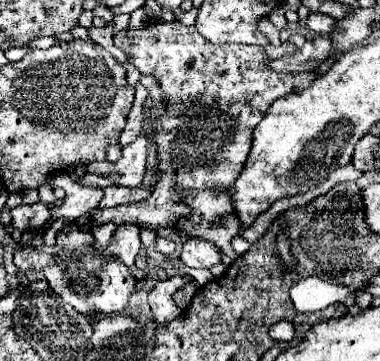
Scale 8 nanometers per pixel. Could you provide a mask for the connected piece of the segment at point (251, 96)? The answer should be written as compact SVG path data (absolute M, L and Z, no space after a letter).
M149 20L145 28L133 30L127 28L123 32L117 32L113 36L113 42L117 48L121 48L135 68L157 80L163 102L161 116L153 122L151 140L157 148L157 172L155 172L155 186L153 194L147 200L141 200L137 204L125 204L115 208L95 208L89 212L89 224L87 228L101 226L107 222L115 224L135 224L141 228L173 228L179 220L191 214L191 206L181 202L183 190L225 190L233 184L237 178L237 172L241 172L241 166L247 160L247 154L251 150L251 134L253 128L261 122L265 110L273 100L287 96L291 92L301 92L313 84L313 80L319 78L317 72L275 72L267 66L269 58L263 50L263 46L247 46L247 44L213 44L205 40L195 26L185 26L179 20L173 22L161 22L161 20Z

